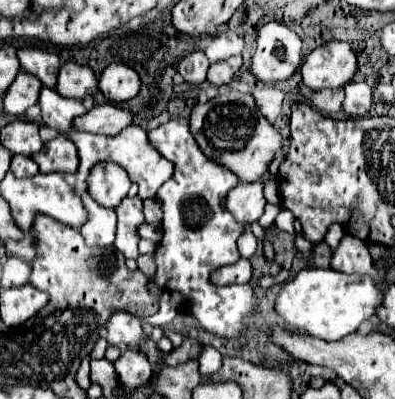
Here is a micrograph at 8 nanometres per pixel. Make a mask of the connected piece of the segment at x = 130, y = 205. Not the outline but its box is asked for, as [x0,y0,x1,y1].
[114,196,144,258]

